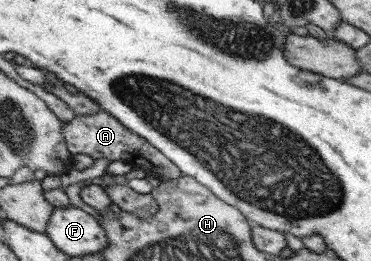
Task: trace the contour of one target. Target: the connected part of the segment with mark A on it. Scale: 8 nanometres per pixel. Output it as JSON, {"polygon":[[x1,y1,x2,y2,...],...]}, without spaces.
{"polygon":[[107,111,75,116,69,123,64,124,63,135,67,148,73,155,88,154,93,158,107,158,110,162,123,160,132,166,138,166,149,177,155,175,161,180,176,179,184,175,182,170,165,156,165,153,153,146,144,136,130,131,116,116]]}

